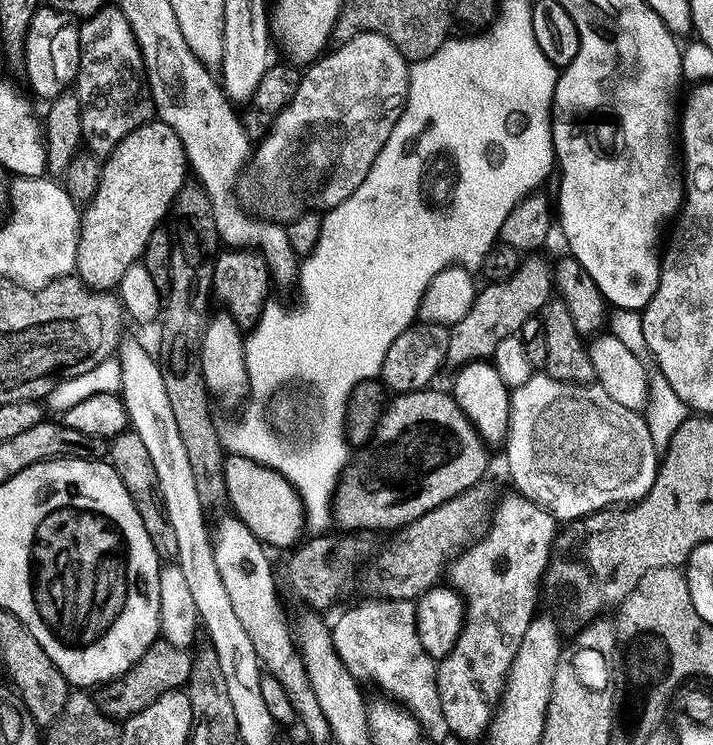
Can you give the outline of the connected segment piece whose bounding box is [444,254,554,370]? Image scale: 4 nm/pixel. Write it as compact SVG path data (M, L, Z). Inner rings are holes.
M528 254L505 280L496 280L479 289L470 306L458 323L448 328L448 349L445 365L455 370L475 360L488 360L494 354L498 342L517 335L523 323L539 317L553 299L553 265L543 260L543 255Z

